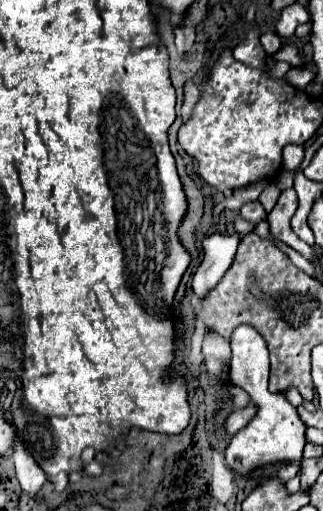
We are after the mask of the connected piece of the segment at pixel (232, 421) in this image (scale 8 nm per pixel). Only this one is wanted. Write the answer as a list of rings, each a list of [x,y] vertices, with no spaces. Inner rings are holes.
[[[248,403],[246,407],[236,409],[236,411],[226,419],[226,429],[228,429],[228,433],[234,435],[234,433],[238,433],[242,427],[246,427],[246,425],[252,421],[252,417],[256,415],[256,411],[258,411],[256,403]]]

